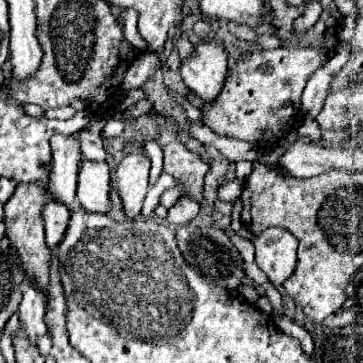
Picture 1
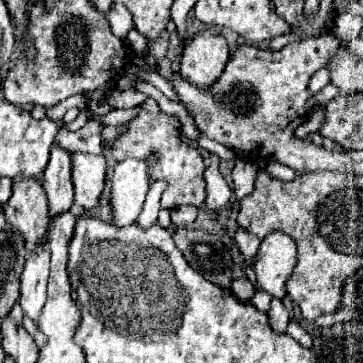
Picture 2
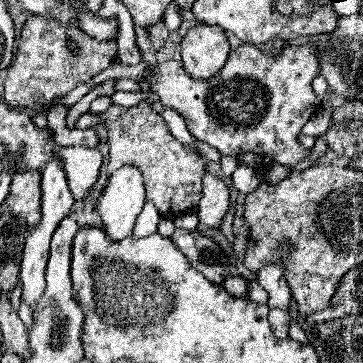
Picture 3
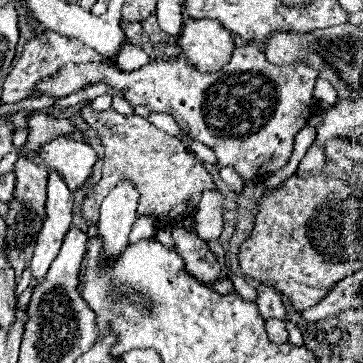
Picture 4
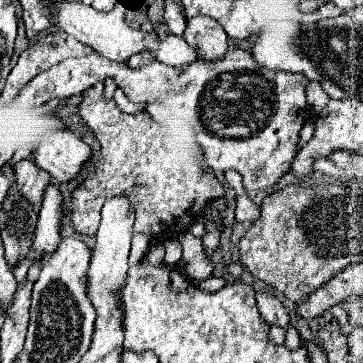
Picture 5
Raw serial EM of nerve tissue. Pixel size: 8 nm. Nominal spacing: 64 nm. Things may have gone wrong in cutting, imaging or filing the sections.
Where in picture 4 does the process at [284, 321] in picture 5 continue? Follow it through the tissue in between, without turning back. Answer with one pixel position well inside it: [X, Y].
[271, 303]

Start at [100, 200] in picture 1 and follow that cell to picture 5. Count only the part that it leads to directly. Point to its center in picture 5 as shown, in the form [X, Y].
[60, 153]

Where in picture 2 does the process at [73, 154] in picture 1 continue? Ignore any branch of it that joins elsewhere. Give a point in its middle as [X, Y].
[60, 188]

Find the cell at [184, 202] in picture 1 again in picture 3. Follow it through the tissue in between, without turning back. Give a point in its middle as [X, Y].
[188, 222]

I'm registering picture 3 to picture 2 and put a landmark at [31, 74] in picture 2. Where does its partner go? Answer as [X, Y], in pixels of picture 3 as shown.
[30, 75]

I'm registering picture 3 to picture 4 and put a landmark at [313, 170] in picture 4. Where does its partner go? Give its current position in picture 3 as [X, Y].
[316, 166]

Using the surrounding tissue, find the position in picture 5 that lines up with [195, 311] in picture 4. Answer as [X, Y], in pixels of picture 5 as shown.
[194, 310]

